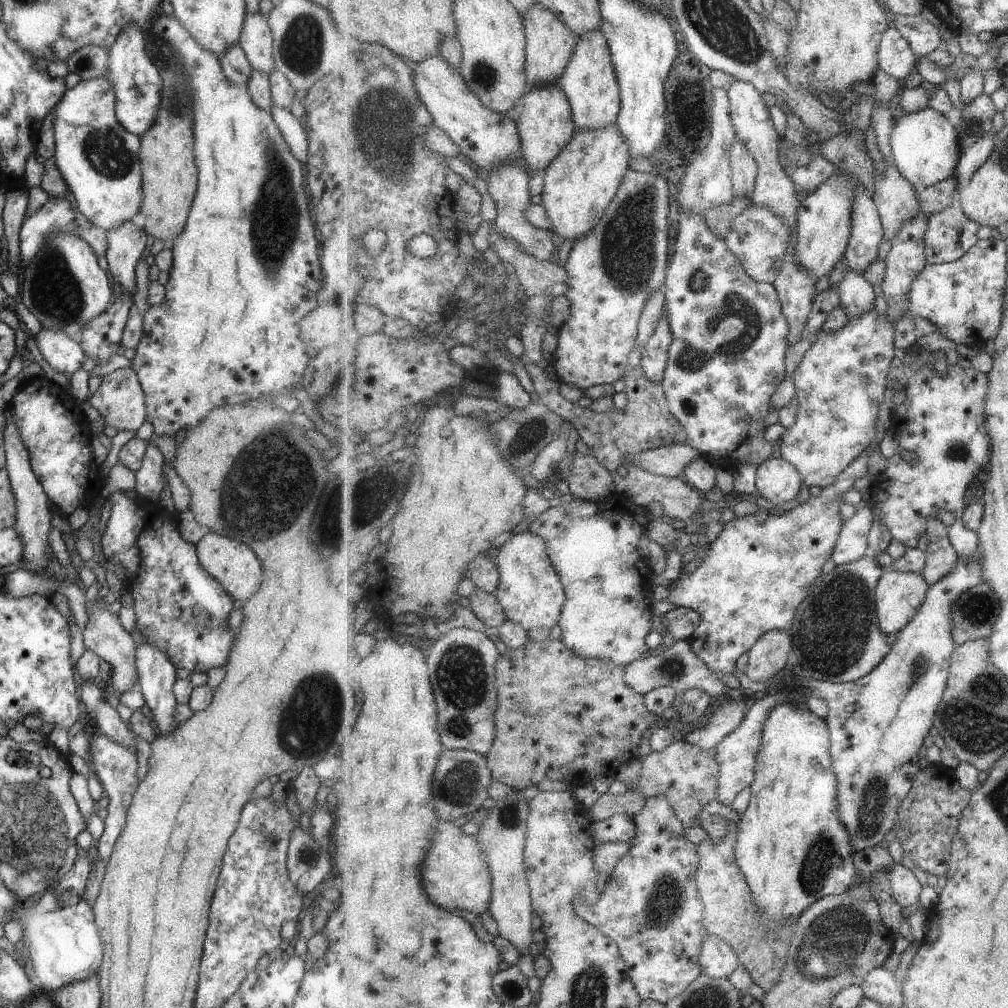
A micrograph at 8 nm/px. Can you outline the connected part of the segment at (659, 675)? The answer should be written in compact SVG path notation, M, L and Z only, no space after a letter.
M681 640L669 648L662 648L643 659L633 662L626 672L626 681L640 694L652 692L655 688L669 686L680 694L689 690L703 690L709 694L709 697L721 698L727 694L727 686L717 678L716 673L708 668L700 657L697 657L691 648L690 641Z

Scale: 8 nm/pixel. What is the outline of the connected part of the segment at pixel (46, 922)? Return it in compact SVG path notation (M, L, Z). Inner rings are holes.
M79 899L77 904L64 907L61 910L44 911L40 908L23 909L17 906L12 912L12 920L21 926L23 922L24 930L20 938L19 947L28 949L28 956L31 959L33 980L37 988L43 992L55 992L62 986L69 983L79 982L89 978L91 975L96 976L97 968L99 968L99 960L101 960L101 938L97 936L98 928L94 923L94 916L91 912L91 906L83 899Z

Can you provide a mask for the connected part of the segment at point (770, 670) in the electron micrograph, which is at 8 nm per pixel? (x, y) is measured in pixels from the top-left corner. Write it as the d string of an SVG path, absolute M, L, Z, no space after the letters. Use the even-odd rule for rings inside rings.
M773 630L761 636L748 653L744 674L752 681L763 683L784 671L789 654L794 651L791 641L790 632L785 630Z

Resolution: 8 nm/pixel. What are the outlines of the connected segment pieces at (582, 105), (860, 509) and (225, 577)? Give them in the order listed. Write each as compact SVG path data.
M603 31L578 38L576 51L568 71L564 72L555 84L563 89L571 104L573 122L576 130L601 130L609 128L609 124L617 123L621 110L620 84L617 82L616 68L613 68L612 52Z
M868 501L855 506L855 516L845 520L840 540L833 550L832 560L836 565L850 564L869 553L869 534L874 526L873 510Z
M209 531L195 544L196 556L206 574L212 576L226 590L232 600L249 600L263 582L261 562L255 553L244 544Z

